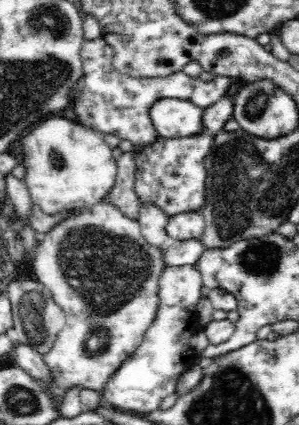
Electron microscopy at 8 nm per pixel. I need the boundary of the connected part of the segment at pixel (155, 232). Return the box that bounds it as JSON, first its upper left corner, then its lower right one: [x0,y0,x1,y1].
[139,205,169,248]

